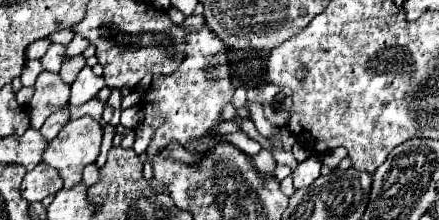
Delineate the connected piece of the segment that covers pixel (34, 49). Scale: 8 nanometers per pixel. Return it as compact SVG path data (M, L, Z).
M41 38L41 40L37 40L37 42L31 42L31 44L29 44L29 50L25 50L27 60L41 58L41 56L45 54L45 50L47 50L47 46L49 46L49 44L51 44L51 42L49 42L47 38Z

